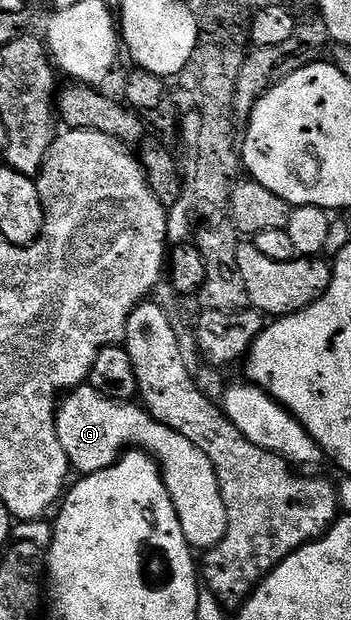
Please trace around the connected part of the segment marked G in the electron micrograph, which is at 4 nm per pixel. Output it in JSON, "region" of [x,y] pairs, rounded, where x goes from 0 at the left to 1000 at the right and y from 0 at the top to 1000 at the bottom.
{"region":[[[251,623],[211,626],[171,647],[162,698],[199,756],[231,768],[305,758],[362,726],[422,729],[459,758],[499,829],[510,829],[510,842],[527,850],[538,882],[593,887],[635,874],[647,861],[647,816],[635,816],[635,797],[601,739],[556,713],[521,706],[521,700],[499,700],[487,687],[456,684],[399,650],[316,645]]]}

